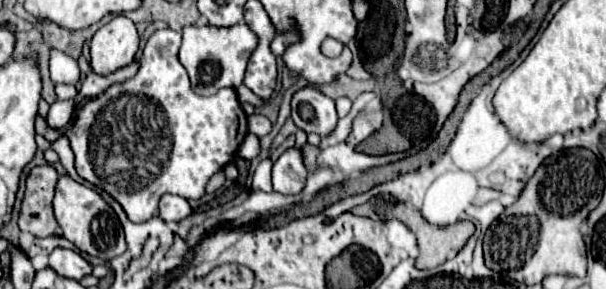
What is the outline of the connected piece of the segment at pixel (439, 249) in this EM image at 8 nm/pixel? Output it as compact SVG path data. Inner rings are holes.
M403 203L395 205L393 217L407 223L415 233L419 245L419 257L415 265L419 269L433 269L447 259L453 259L475 231L475 225L471 221L457 221L455 225L447 227L431 225L417 209Z

